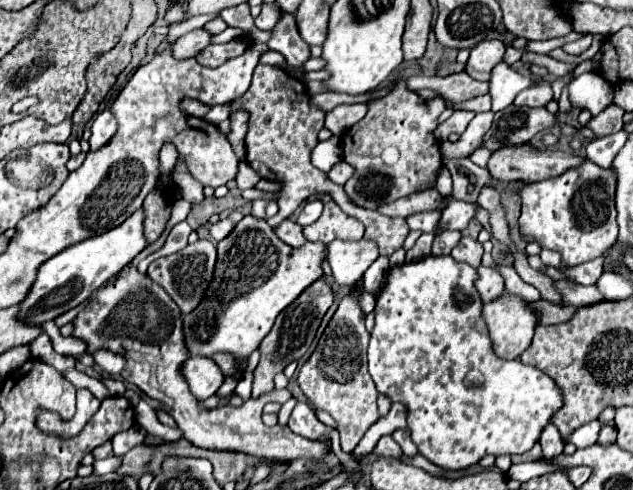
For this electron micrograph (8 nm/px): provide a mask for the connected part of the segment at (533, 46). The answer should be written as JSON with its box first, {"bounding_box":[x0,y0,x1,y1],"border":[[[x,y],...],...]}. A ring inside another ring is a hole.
{"bounding_box":[526,31,584,54],"border":[[[572,31],[568,34],[568,36],[564,36],[562,38],[554,38],[543,41],[529,41],[526,49],[527,51],[538,54],[548,54],[552,50],[562,47],[566,42],[572,42],[582,36],[584,36],[584,34]]]}

